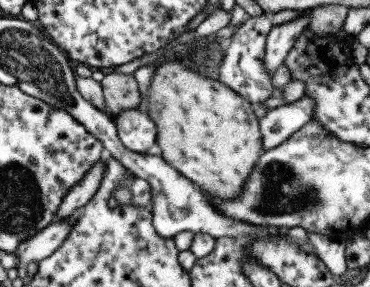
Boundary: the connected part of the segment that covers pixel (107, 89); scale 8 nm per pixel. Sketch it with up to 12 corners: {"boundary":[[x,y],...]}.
{"boundary":[[112,72],[100,82],[109,113],[142,100],[133,74]]}

